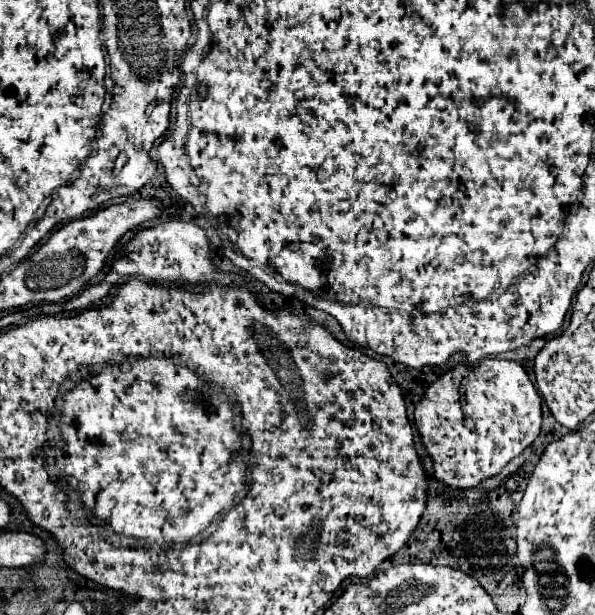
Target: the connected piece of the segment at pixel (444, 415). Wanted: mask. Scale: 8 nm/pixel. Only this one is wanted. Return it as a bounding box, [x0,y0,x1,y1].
[414,357,542,491]

